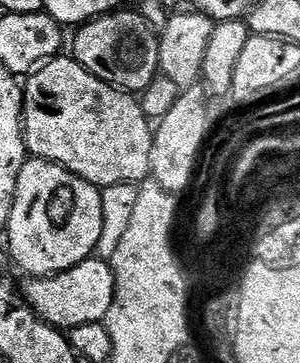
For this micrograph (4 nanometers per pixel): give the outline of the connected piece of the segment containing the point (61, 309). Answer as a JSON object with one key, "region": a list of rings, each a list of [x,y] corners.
{"region":[[[92,258],[83,260],[69,270],[55,276],[40,276],[26,281],[25,303],[43,321],[60,330],[74,330],[98,325],[106,321],[109,306],[115,297],[115,275],[106,260]]]}

